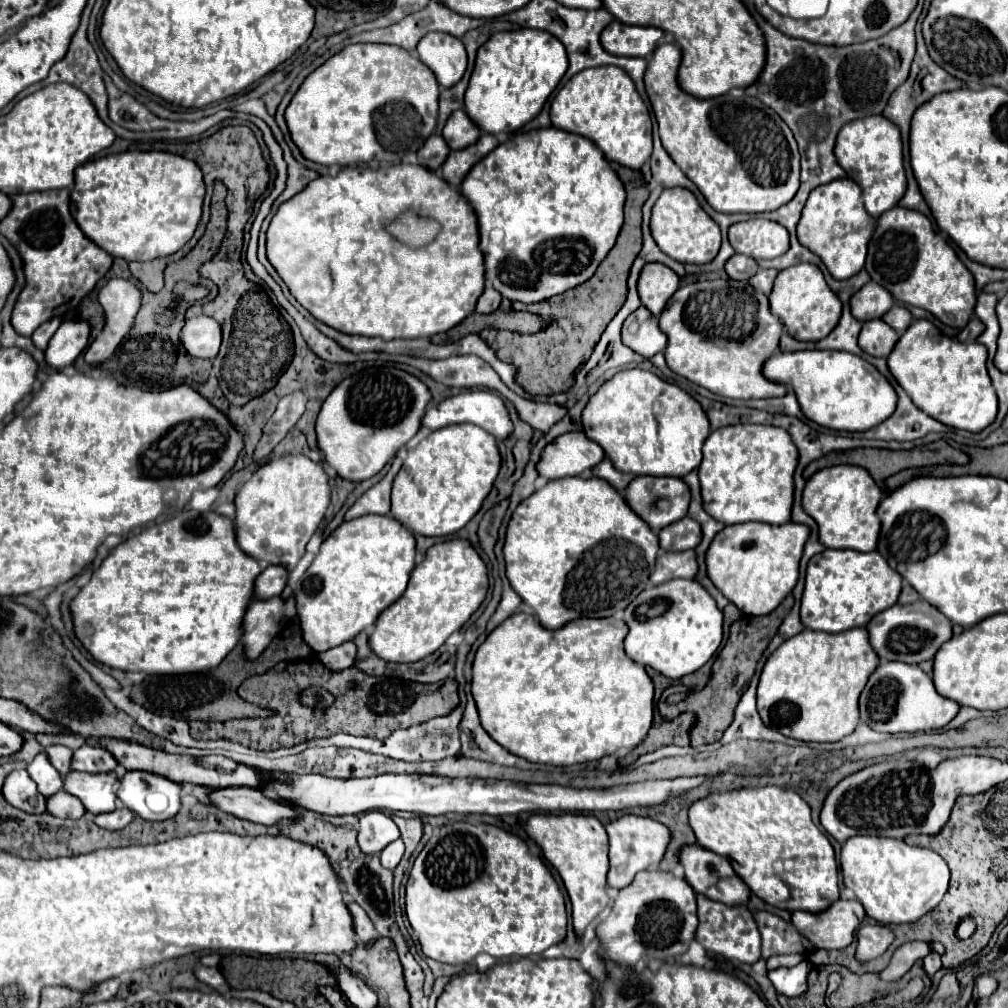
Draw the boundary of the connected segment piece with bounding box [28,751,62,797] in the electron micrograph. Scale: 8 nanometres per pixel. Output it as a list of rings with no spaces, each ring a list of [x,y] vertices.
[[[40,751],[34,761],[28,765],[28,773],[34,779],[34,783],[38,785],[38,791],[48,797],[52,793],[56,793],[58,789],[62,789],[62,777],[60,773],[50,765],[48,755],[44,751]]]

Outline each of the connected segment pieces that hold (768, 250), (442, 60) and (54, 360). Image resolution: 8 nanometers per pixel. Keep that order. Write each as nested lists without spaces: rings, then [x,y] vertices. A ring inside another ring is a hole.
[[[748,219],[728,229],[728,241],[736,253],[752,259],[774,259],[788,251],[788,231],[768,219]]]
[[[428,33],[416,47],[418,59],[432,69],[440,87],[454,87],[466,71],[466,51],[460,39],[446,33]]]
[[[80,319],[62,321],[58,331],[48,343],[46,349],[46,363],[54,369],[64,369],[74,363],[74,359],[84,351],[88,345],[90,325]]]

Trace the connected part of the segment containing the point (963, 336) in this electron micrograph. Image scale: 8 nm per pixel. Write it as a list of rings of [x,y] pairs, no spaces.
[[[972,317],[972,319],[968,321],[968,325],[958,333],[958,339],[960,339],[960,341],[976,341],[982,331],[984,331],[984,325],[980,323],[980,319]]]

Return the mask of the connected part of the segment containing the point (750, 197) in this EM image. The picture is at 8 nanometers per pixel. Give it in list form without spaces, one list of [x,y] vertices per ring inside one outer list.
[[[660,45],[650,55],[644,73],[644,87],[650,95],[660,139],[672,161],[716,211],[766,213],[788,203],[800,185],[800,153],[788,125],[776,111],[742,89],[712,99],[696,99],[684,93],[676,83],[680,59],[678,45]]]

